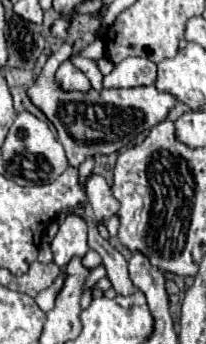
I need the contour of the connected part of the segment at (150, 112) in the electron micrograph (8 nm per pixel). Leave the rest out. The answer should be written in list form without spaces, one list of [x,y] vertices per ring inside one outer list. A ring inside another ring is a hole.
[[[56,52],[46,62],[38,80],[28,88],[30,100],[48,116],[48,120],[58,130],[58,140],[66,150],[66,158],[72,168],[78,168],[86,156],[112,154],[130,144],[140,132],[166,120],[170,110],[178,104],[178,98],[170,92],[160,92],[156,86],[128,88],[128,90],[108,90],[102,92],[62,92],[54,84],[56,68],[66,60],[66,54]]]

